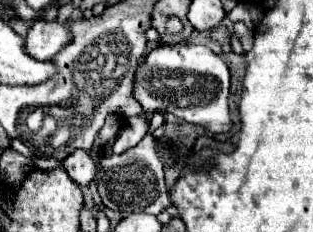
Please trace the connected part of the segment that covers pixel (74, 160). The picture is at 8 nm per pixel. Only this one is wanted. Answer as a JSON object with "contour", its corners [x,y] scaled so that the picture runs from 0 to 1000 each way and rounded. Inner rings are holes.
{"contour":[[[240,651],[240,659],[227,659],[201,694],[201,720],[208,720],[214,754],[227,754],[227,772],[240,772],[240,789],[252,789],[259,806],[284,797],[304,772],[310,728],[316,728],[310,703],[304,703],[304,685],[278,651]]]}

